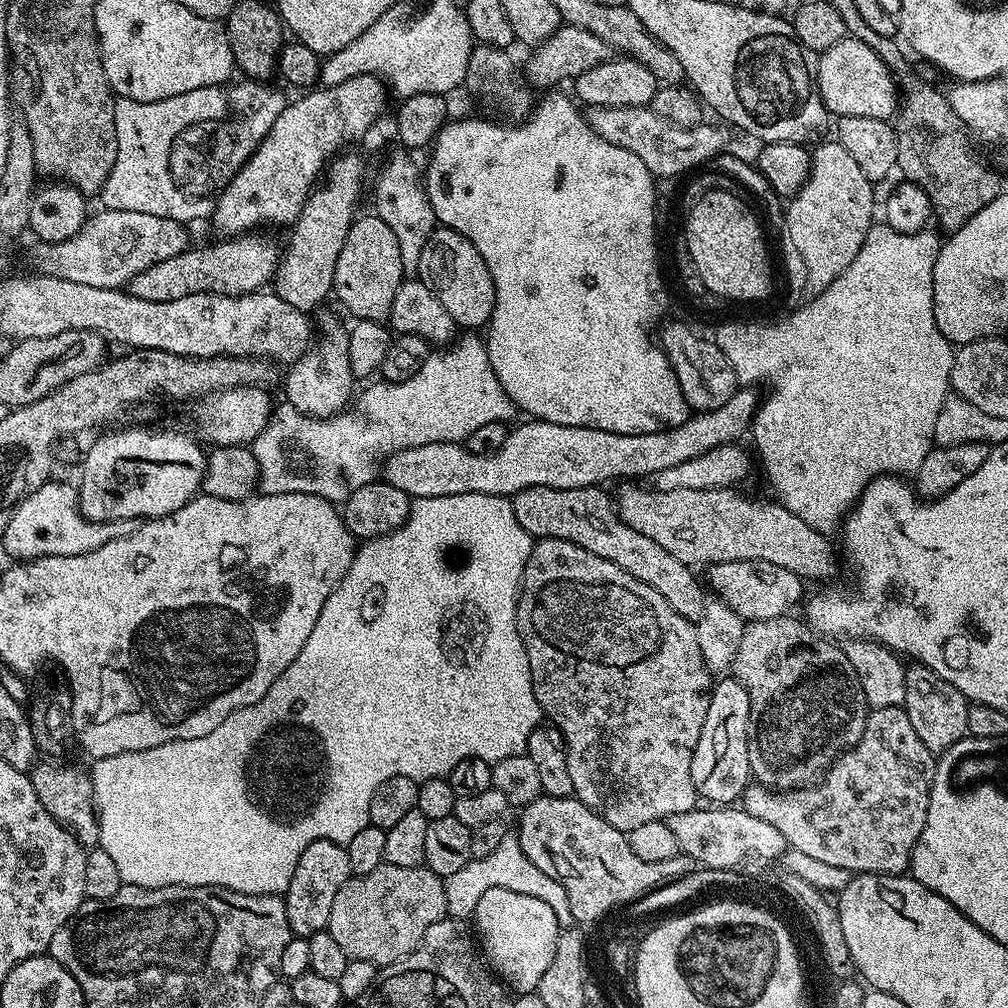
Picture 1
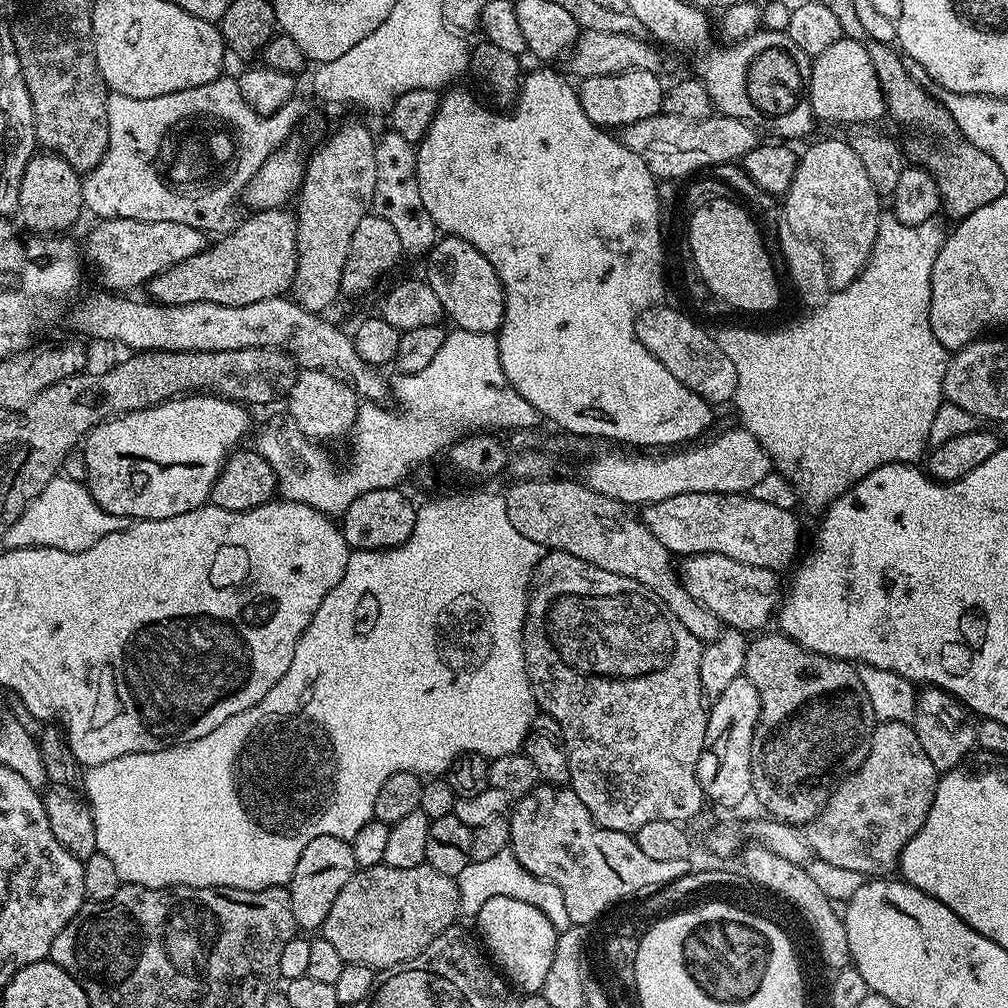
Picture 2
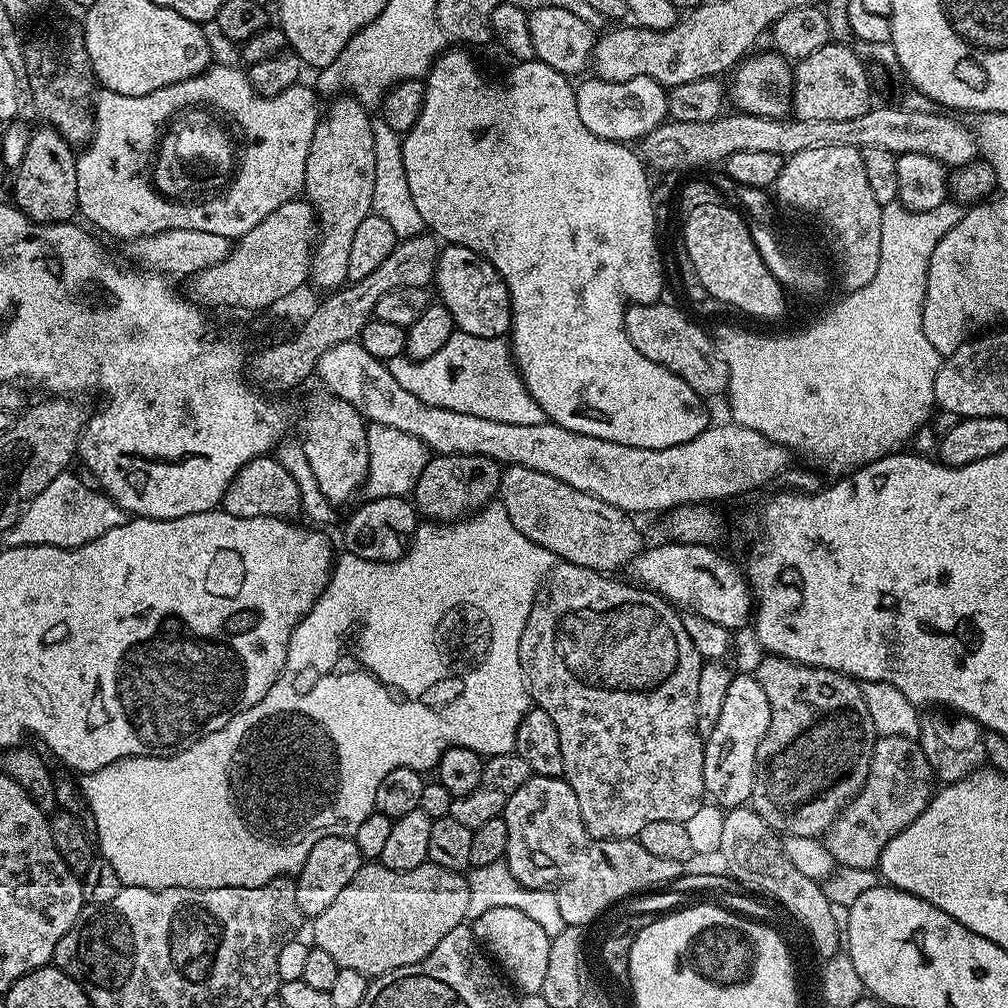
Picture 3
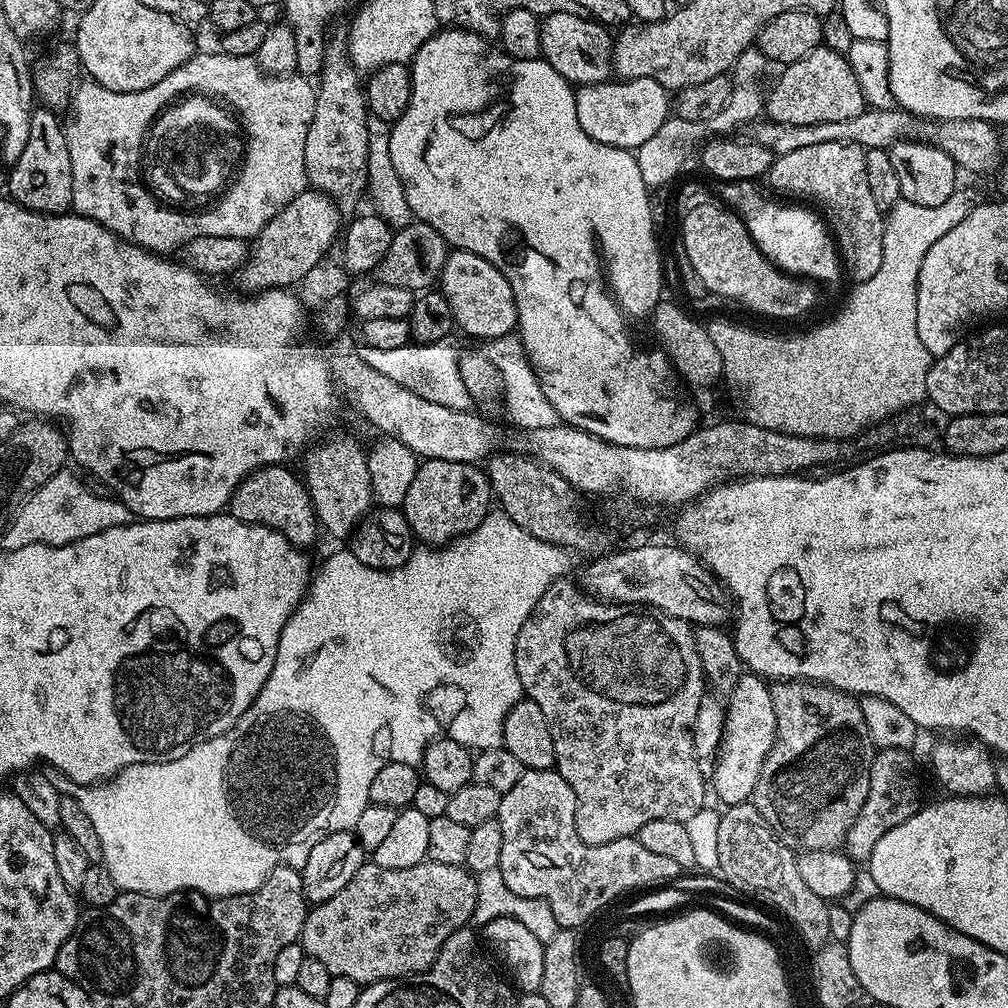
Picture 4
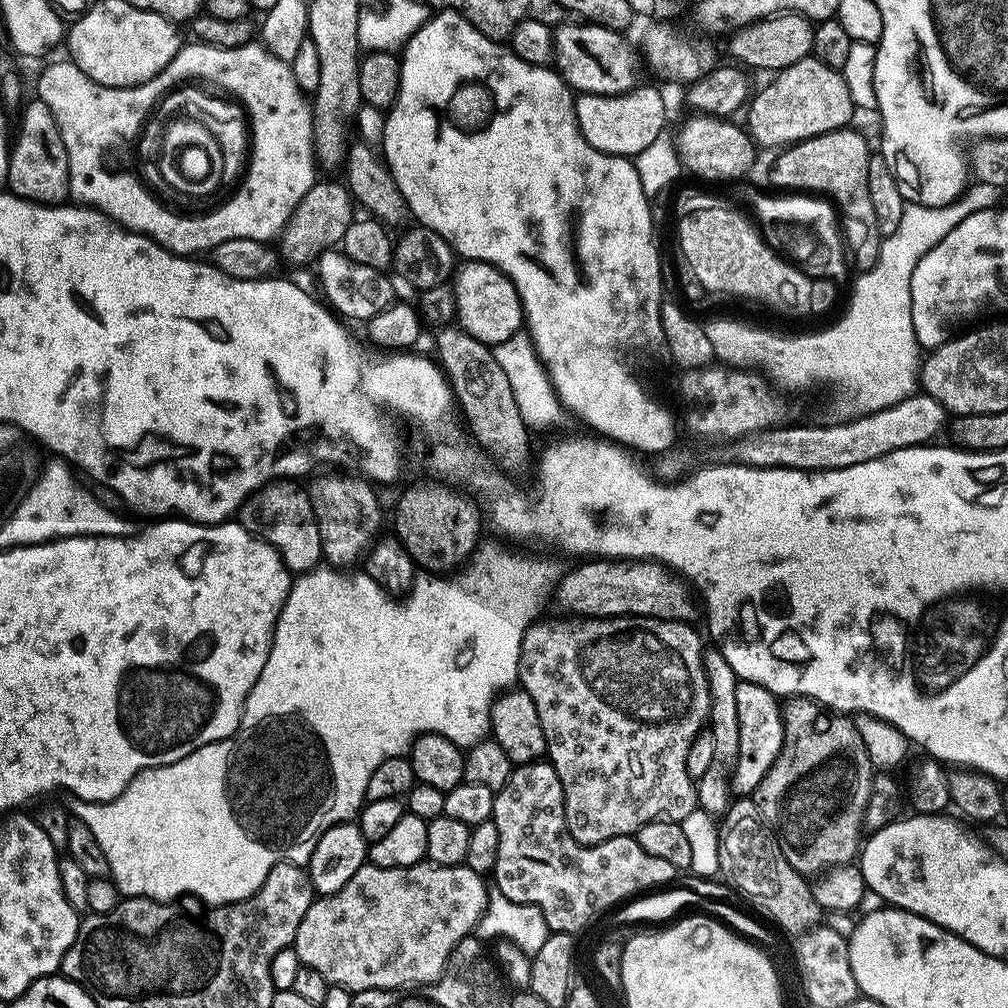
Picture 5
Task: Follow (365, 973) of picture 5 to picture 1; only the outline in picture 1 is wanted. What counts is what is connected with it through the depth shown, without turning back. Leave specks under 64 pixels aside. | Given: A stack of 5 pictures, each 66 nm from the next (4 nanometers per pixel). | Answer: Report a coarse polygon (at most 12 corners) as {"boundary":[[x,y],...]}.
{"boundary":[[351,875],[326,931],[349,960],[398,962],[448,916],[444,881]]}

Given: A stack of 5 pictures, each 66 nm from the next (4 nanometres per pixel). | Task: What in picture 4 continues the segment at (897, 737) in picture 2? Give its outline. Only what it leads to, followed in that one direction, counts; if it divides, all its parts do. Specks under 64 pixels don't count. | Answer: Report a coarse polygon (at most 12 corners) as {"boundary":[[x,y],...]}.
{"boundary":[[907,748],[873,755],[872,785],[847,855],[868,861],[886,830],[920,811]]}

